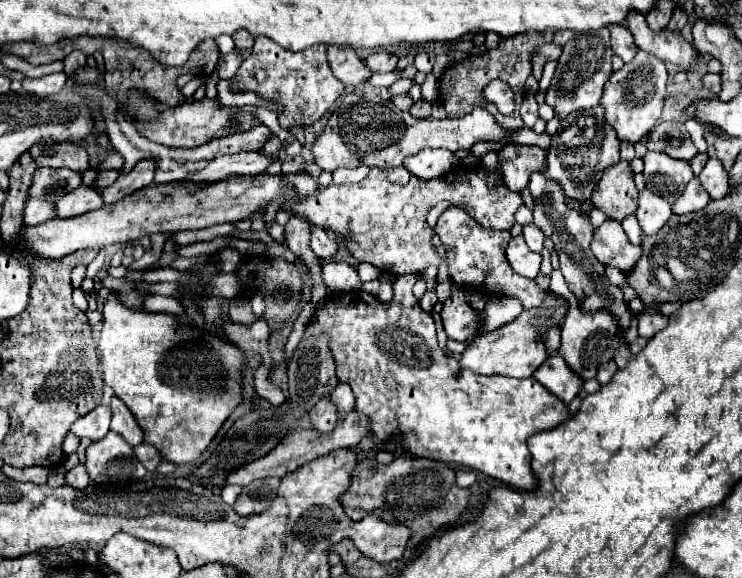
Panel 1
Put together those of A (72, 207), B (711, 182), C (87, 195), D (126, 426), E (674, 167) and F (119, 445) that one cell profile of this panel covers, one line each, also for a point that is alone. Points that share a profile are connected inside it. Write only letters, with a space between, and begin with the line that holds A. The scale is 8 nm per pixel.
A C
B
D
E
F

